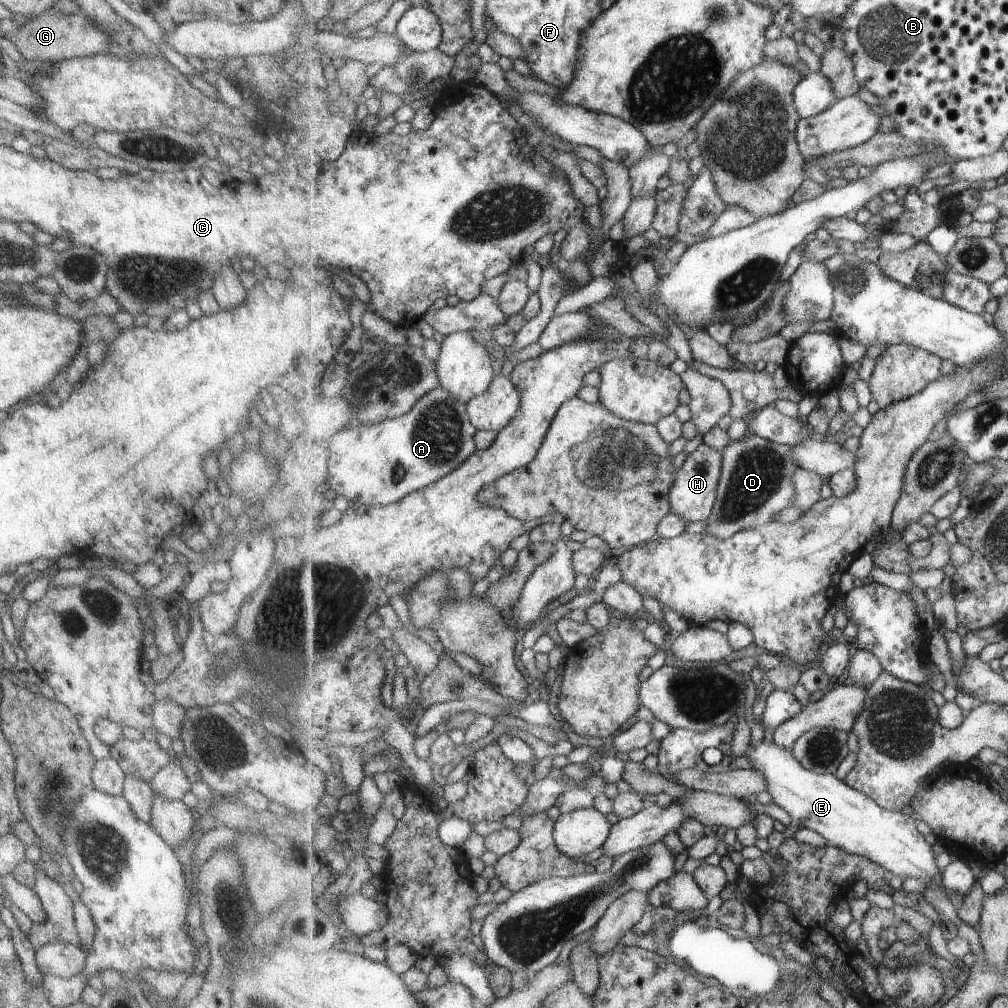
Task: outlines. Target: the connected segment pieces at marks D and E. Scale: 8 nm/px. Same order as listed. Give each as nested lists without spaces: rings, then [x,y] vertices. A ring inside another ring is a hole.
[[[755,434],[745,440],[731,442],[723,452],[718,499],[712,515],[705,523],[705,533],[721,540],[729,540],[739,531],[775,521],[775,516],[783,508],[792,506],[795,496],[792,478],[801,468],[792,458],[792,448],[789,445],[772,443]]]
[[[763,739],[760,744],[749,742],[745,755],[752,766],[765,775],[768,792],[774,802],[790,815],[791,821],[799,828],[814,830],[833,847],[869,859],[902,879],[920,878],[926,888],[931,888],[933,876],[944,871],[937,866],[935,847],[927,842],[917,828],[917,821],[908,814],[884,809],[875,799],[850,787],[837,775],[810,771],[793,751],[785,750],[775,742]]]

